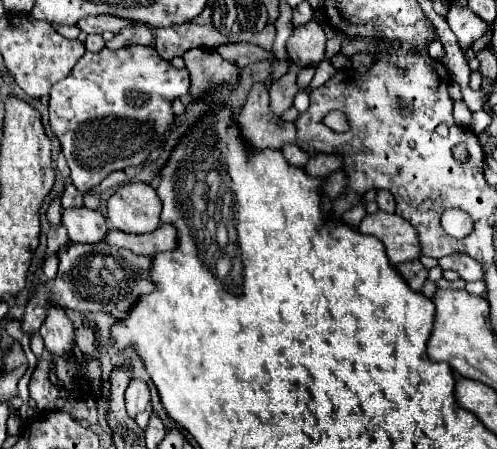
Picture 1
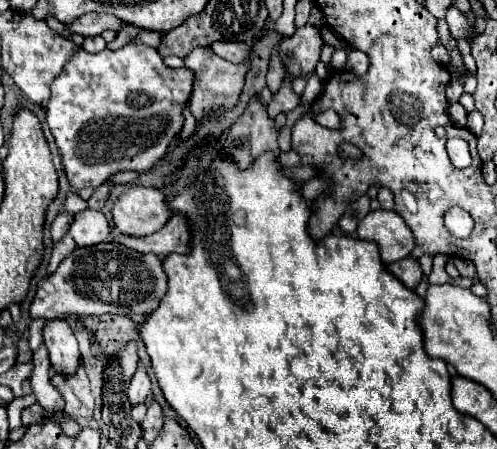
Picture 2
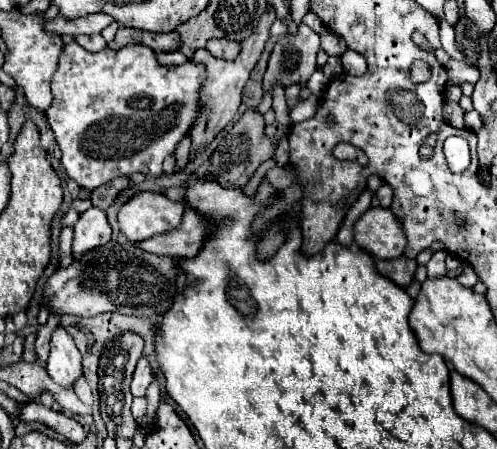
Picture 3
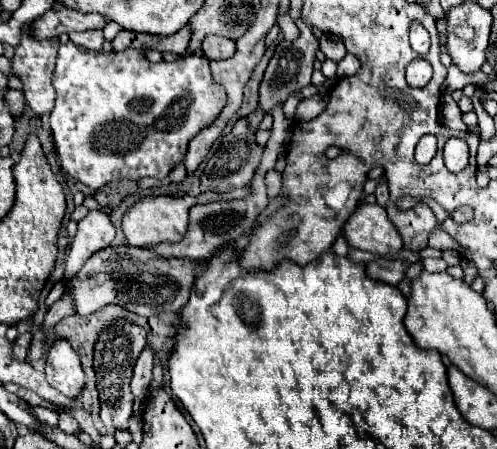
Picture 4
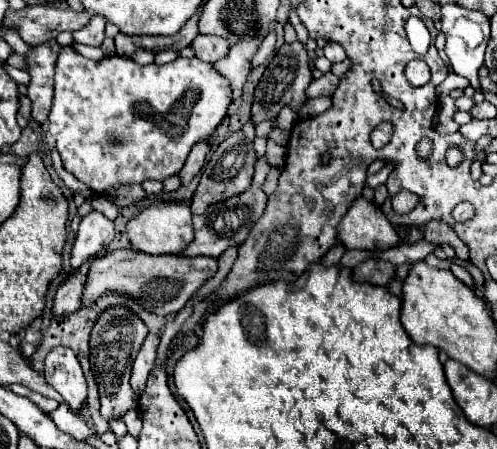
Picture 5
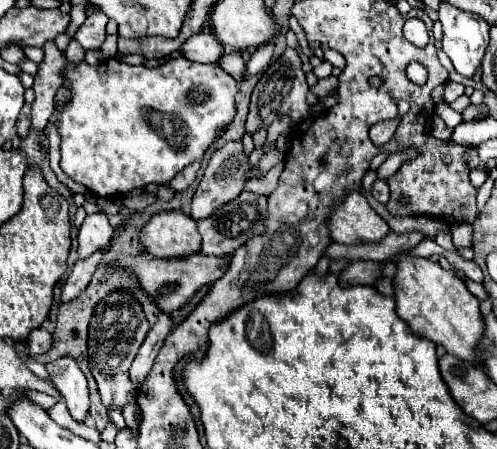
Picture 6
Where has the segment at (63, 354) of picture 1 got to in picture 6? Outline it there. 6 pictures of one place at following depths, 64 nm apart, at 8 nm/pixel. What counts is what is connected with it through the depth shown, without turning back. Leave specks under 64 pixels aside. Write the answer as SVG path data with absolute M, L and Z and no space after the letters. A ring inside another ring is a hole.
M58 358L50 364L46 364L48 374L68 404L68 410L76 422L86 422L86 414L90 410L90 400L88 400L88 384L86 376L78 368L76 360L72 358Z

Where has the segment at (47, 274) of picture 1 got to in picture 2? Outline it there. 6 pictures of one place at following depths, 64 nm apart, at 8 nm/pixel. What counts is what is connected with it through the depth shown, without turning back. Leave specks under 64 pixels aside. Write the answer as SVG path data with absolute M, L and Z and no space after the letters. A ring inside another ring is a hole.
M66 233L63 238L54 245L50 262L47 267L48 275L54 273L59 263L69 256L76 248L76 243L69 233Z

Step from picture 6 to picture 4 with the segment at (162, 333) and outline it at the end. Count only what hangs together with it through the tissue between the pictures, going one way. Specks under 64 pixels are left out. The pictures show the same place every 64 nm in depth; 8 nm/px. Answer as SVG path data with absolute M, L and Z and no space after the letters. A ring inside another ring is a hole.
M146 346L136 360L132 376L132 392L136 398L144 398L148 394L148 384L152 380L152 366L154 366L154 350Z

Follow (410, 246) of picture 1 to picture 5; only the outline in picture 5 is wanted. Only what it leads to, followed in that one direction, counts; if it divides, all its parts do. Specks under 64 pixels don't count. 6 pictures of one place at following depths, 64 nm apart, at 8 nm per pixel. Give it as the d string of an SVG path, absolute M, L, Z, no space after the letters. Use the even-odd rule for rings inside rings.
M358 196L338 224L338 240L344 248L388 250L400 238L380 208Z

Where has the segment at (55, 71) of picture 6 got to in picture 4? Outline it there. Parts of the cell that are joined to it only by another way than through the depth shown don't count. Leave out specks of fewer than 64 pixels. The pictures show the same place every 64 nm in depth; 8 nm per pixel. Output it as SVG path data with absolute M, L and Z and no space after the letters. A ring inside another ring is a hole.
M28 26L22 28L22 42L16 46L16 56L12 58L12 68L24 84L24 96L36 116L44 116L54 108L54 88L52 88L52 72L56 66L56 52L58 52L58 38L52 40L34 40L28 32Z

